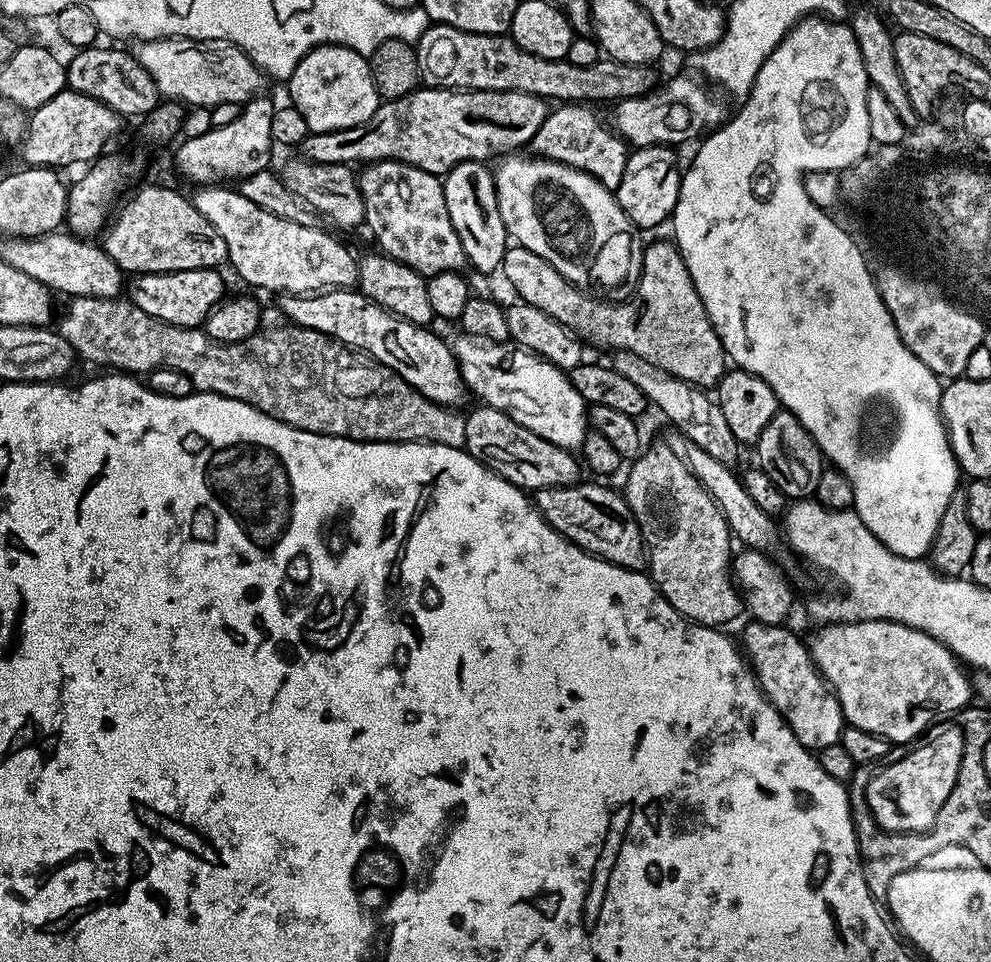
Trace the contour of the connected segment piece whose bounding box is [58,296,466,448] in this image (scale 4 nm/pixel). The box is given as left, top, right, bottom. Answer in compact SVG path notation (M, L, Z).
M74 296L67 301L68 309L64 312L64 317L60 320L58 331L62 338L66 338L66 342L70 342L70 346L75 350L77 357L81 361L89 360L92 364L105 364L105 369L115 370L120 374L147 374L165 368L166 370L178 370L182 374L186 374L186 378L190 378L193 389L198 392L209 392L210 394L218 394L226 398L234 398L238 402L246 402L250 406L254 406L258 410L262 410L262 414L270 414L270 418L274 418L283 424L294 426L298 430L306 430L314 434L322 434L323 436L337 436L338 438L350 438L351 440L391 440L393 442L423 442L425 444L441 444L442 446L450 446L451 448L464 448L466 442L466 422L464 421L465 413L457 410L455 407L447 404L435 404L422 394L418 394L418 390L414 390L414 386L410 386L410 382L406 382L398 374L394 374L394 370L390 370L385 364L379 364L371 358L356 358L353 364L348 364L354 357L353 349L335 341L331 336L322 334L318 330L310 330L309 328L299 328L297 324L285 323L285 328L268 328L256 332L250 338L246 338L242 342L234 342L233 344L223 344L214 338L210 338L204 333L203 327L183 328L182 326L174 326L170 322L162 322L158 318L154 318L150 314L146 314L146 310L138 310L138 306L134 306L132 301L127 298L94 298L93 296Z

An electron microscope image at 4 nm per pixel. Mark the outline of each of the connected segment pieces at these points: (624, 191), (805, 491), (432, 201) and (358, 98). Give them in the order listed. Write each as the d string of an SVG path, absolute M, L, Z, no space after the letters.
M655 144L645 148L632 148L628 153L626 170L622 174L622 182L614 189L618 206L635 224L637 229L656 228L667 221L676 208L680 197L681 165L676 165L675 147L666 144Z
M777 410L774 418L770 418L766 430L762 430L762 438L758 438L754 452L760 459L758 467L789 501L815 497L818 480L825 470L826 461L806 426L802 426L802 422L798 422L798 418L792 412Z
M379 160L376 164L367 165L359 173L358 179L360 193L364 199L364 224L372 231L373 238L380 243L377 244L379 251L383 252L385 256L392 256L425 278L443 272L460 272L465 267L462 242L458 238L458 230L454 230L454 222L450 222L450 214L446 210L446 198L441 177L432 176L426 170L418 170L414 166L397 160Z
M324 44L321 48L311 48L300 59L294 74L286 81L291 107L306 118L306 126L309 133L333 132L334 130L346 130L350 126L358 126L374 114L374 110L380 107L382 101L376 92L374 78L372 77L371 63L365 57L358 55L354 50L343 48L341 44Z

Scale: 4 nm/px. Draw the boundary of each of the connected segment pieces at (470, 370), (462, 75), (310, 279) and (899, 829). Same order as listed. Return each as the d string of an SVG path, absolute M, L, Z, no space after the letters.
M463 334L455 341L451 341L452 353L460 367L460 377L464 379L464 387L469 393L477 396L477 401L483 402L487 407L497 408L505 412L514 422L526 426L526 430L534 430L546 442L554 442L554 446L569 450L579 449L585 432L590 425L586 417L586 402L578 390L568 380L568 372L544 360L540 355L521 348L512 342L489 342L483 338L473 338Z
M429 23L415 45L420 82L425 88L522 92L561 103L615 104L619 100L644 96L657 87L660 80L651 65L618 63L602 58L592 66L574 66L567 59L544 59L529 54L508 34L474 34L445 24Z
M200 186L195 189L196 193L191 193L190 199L192 205L198 210L198 214L202 214L202 218L206 218L206 222L210 222L214 226L214 230L218 230L218 234L222 234L222 239L226 242L226 250L228 251L227 263L232 264L232 268L245 280L248 284L253 284L256 288L265 288L268 292L276 292L275 294L287 294L290 296L307 296L309 294L319 294L325 290L348 290L357 283L358 280L358 260L352 252L340 240L335 240L328 232L323 232L320 226L302 226L298 222L290 222L286 218L278 218L278 214L270 214L266 210L262 210L262 206L254 206L254 202L250 202L250 198L246 198L235 187L232 186Z
M951 724L874 775L866 786L864 804L876 825L881 830L903 834L922 834L933 828L956 784L965 745L963 730Z

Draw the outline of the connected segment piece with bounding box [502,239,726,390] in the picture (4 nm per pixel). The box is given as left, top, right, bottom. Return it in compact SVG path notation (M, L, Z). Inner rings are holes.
M671 239L656 240L644 249L644 264L634 289L634 295L644 303L641 312L636 300L608 304L612 302L593 298L566 282L546 258L538 258L538 254L519 246L509 247L504 253L503 272L523 303L544 311L581 341L609 350L633 352L638 358L703 390L711 389L726 371L722 342L706 314L702 298L698 298L690 270L686 270L686 262Z

